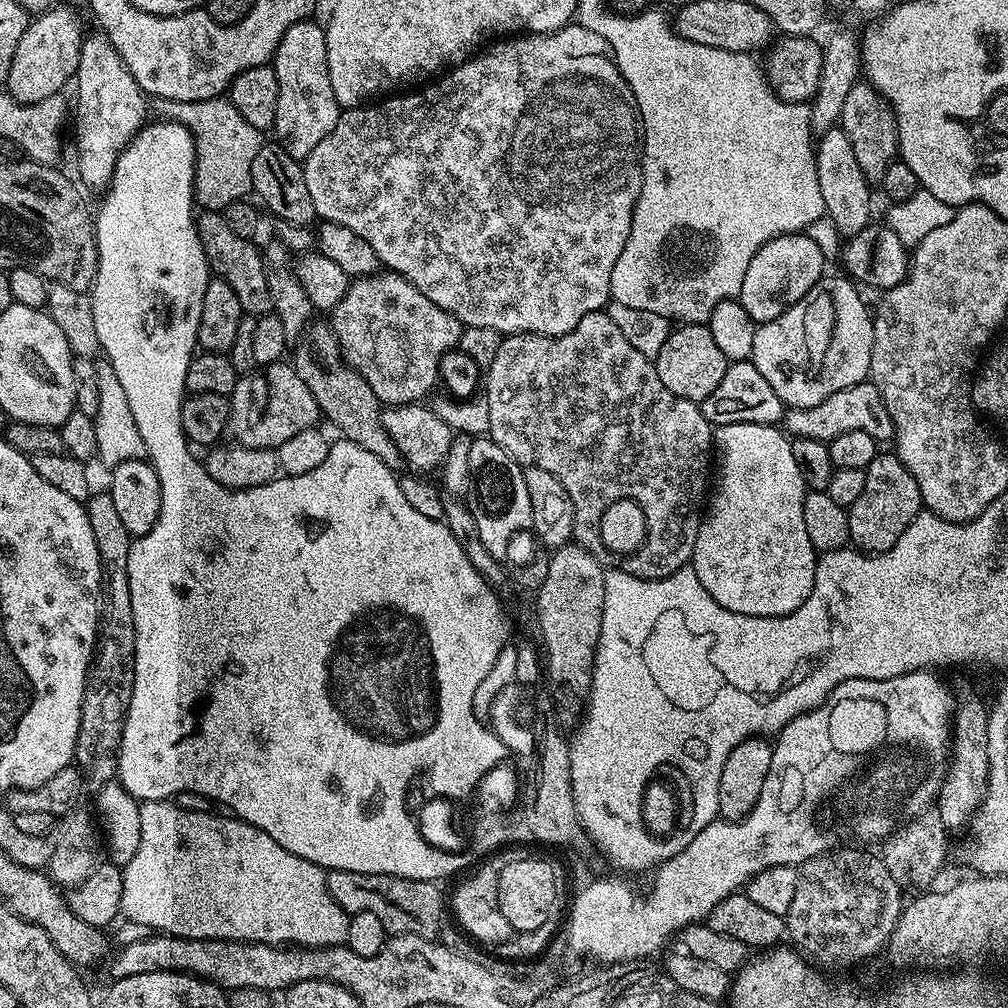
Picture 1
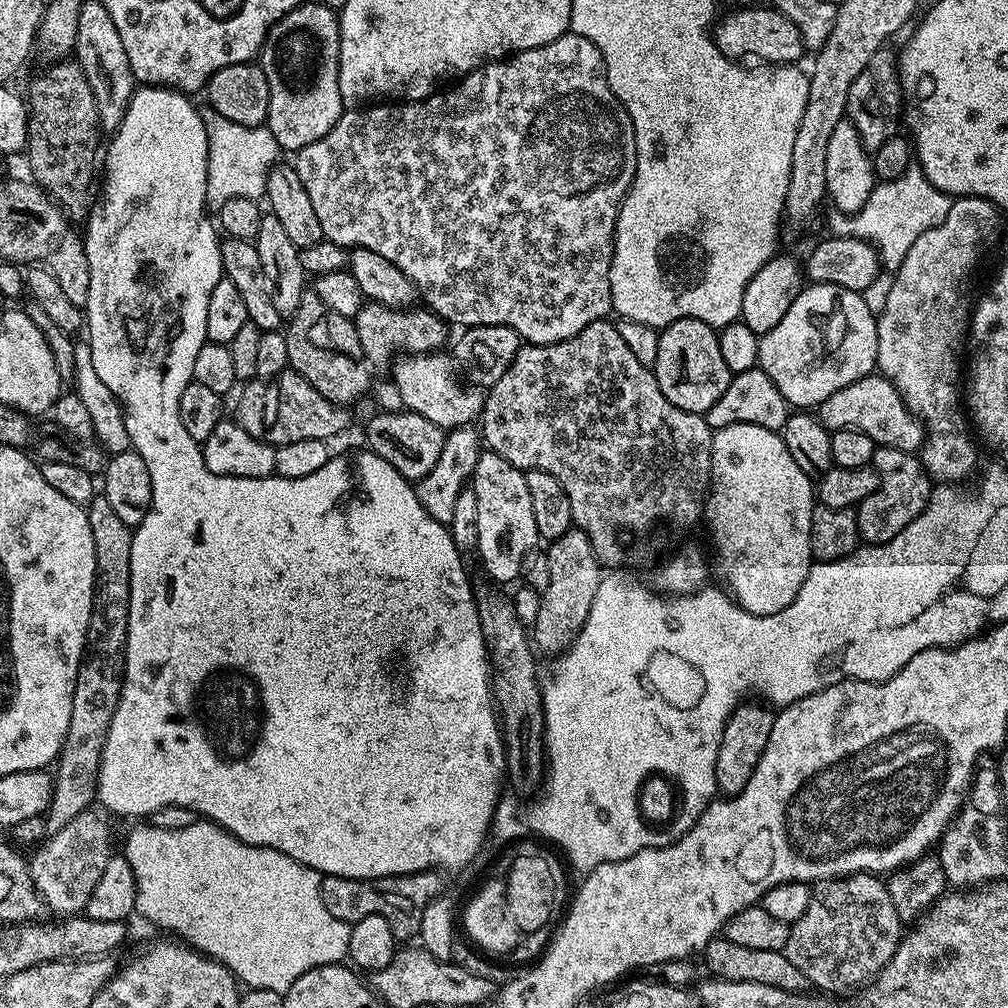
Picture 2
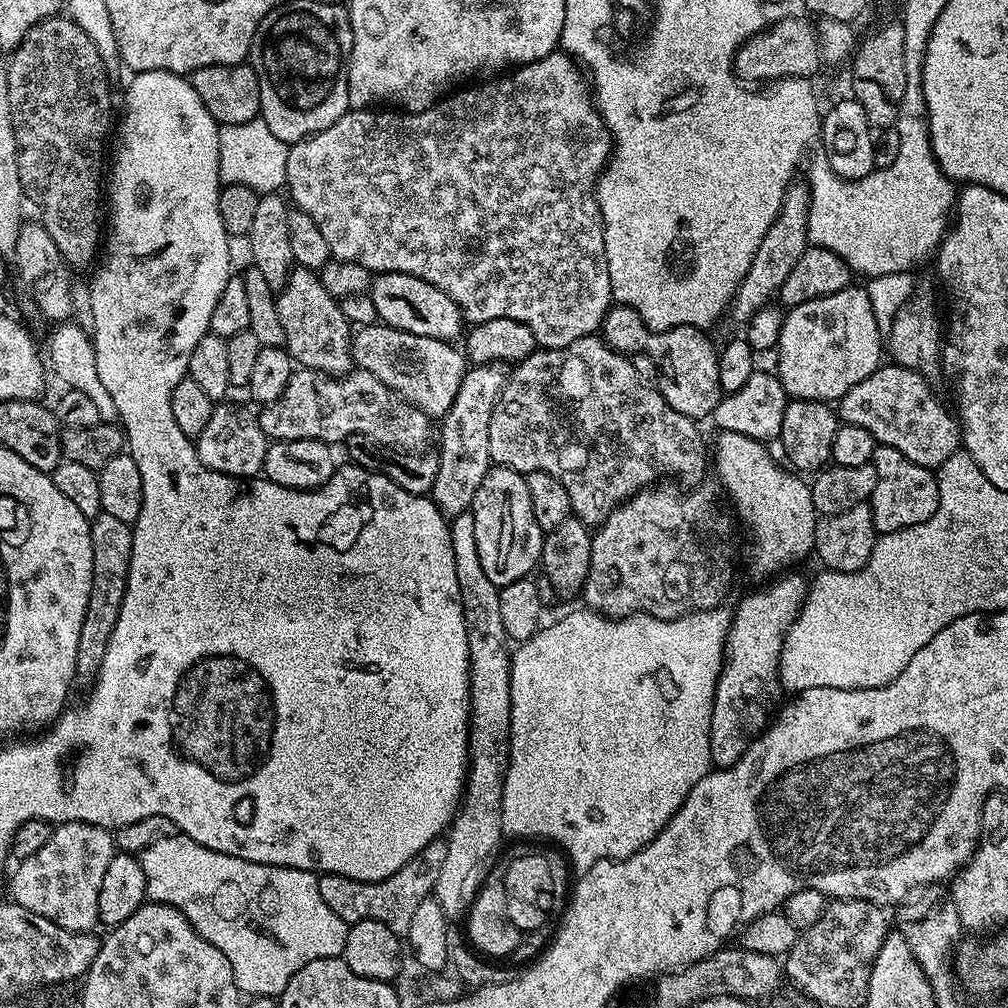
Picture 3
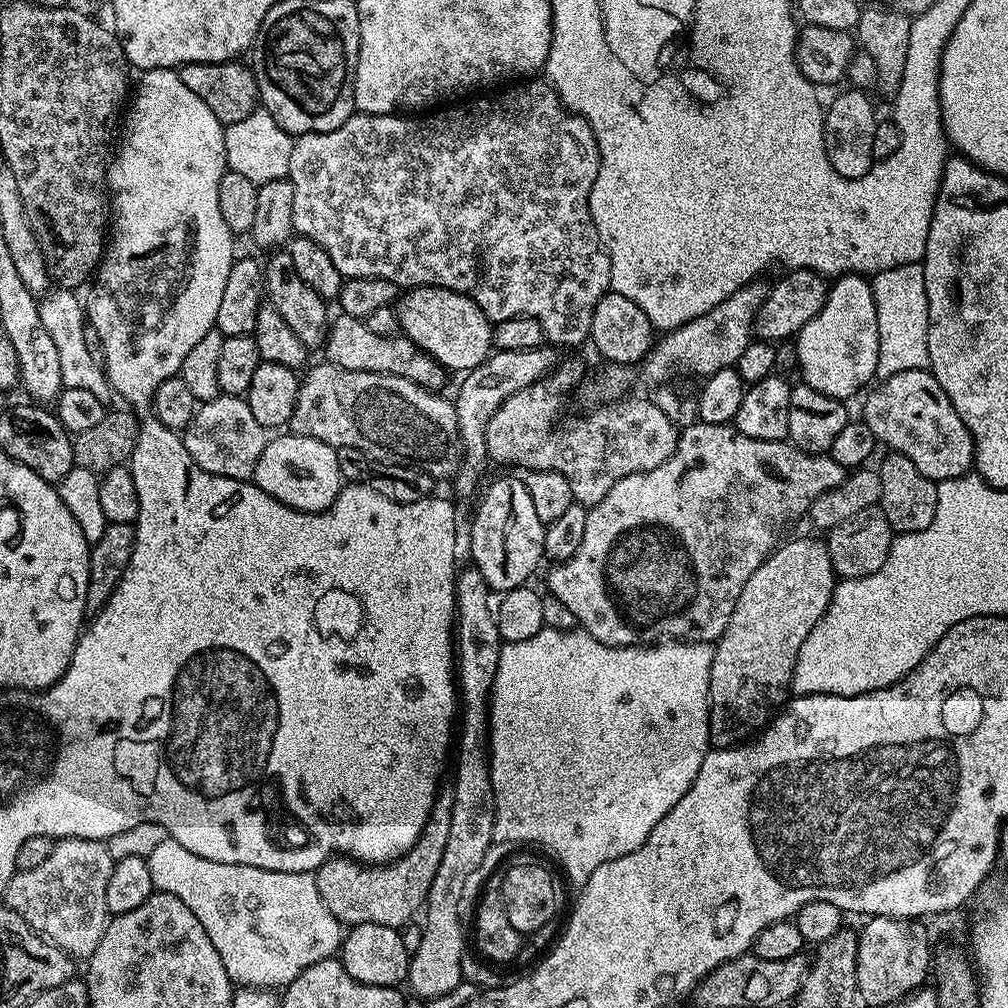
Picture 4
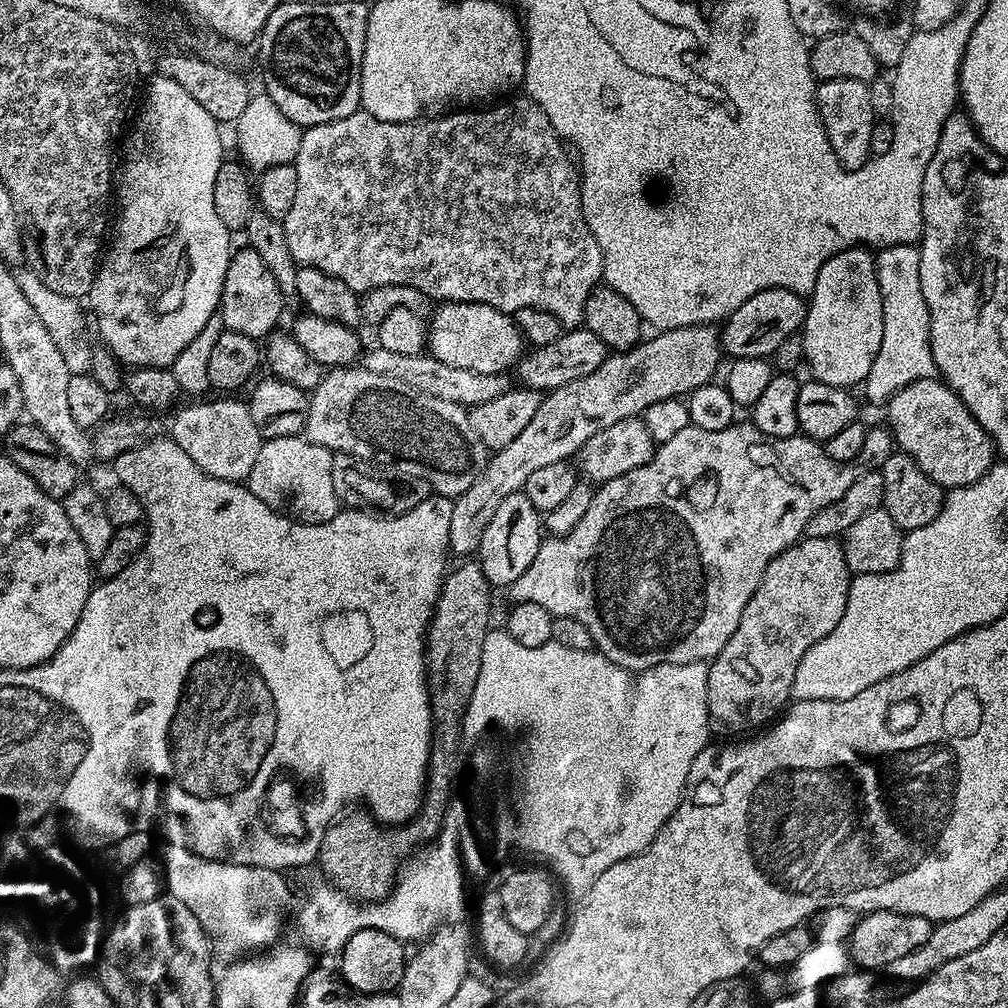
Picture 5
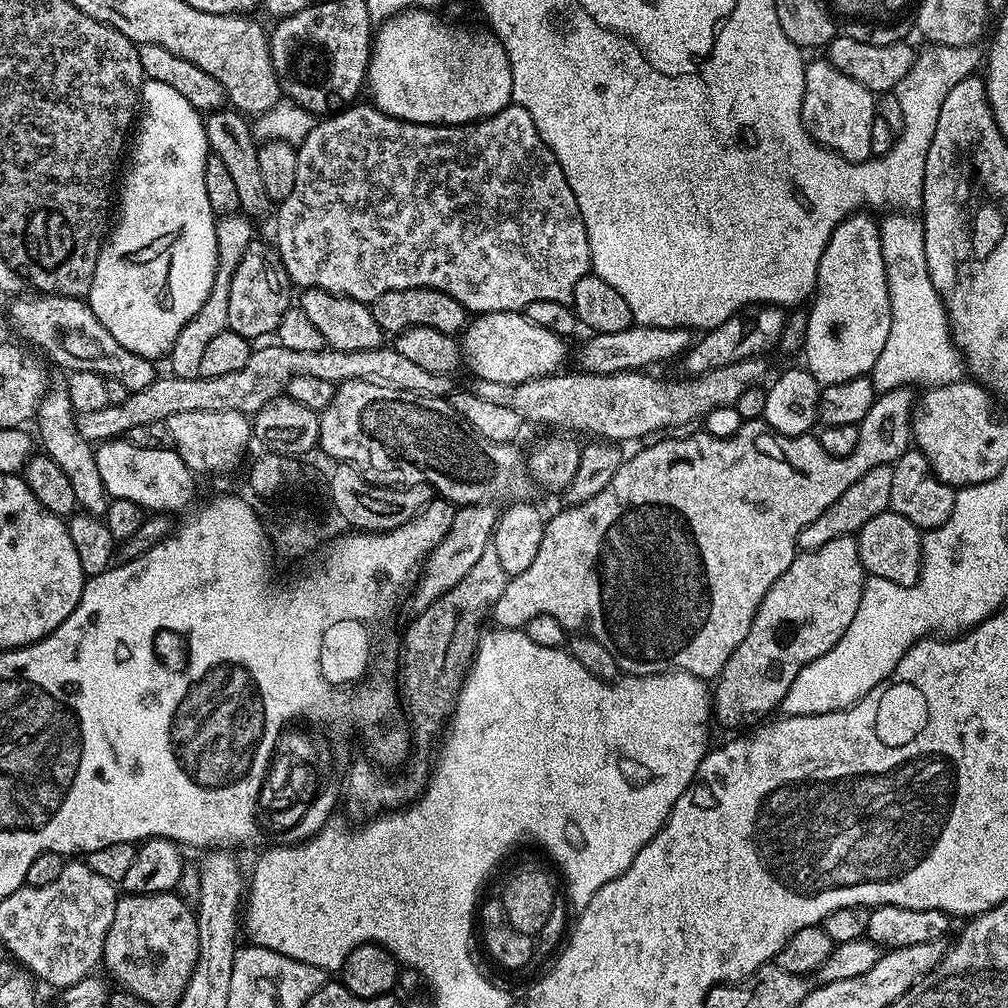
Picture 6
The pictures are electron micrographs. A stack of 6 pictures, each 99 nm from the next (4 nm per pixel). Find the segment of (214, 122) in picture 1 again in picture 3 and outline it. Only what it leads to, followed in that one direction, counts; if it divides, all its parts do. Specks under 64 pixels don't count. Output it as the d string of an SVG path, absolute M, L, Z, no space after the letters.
M262 119L241 124L222 124L218 134L220 178L224 184L250 186L261 194L280 192L286 184L286 158L289 145L283 144Z

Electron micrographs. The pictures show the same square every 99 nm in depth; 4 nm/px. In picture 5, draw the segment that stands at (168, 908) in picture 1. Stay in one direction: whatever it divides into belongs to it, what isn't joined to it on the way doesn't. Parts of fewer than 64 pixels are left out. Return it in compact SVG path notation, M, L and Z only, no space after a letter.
M165 843L162 867L167 895L178 898L198 918L215 955L243 958L275 945L284 928L284 907L288 904L285 873L274 868L229 864L207 860L177 844Z

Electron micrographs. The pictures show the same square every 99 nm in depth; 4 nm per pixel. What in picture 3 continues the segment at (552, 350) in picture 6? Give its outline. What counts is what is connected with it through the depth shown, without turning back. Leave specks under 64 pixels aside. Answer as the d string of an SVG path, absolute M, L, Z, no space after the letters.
M382 272L373 275L370 295L377 317L391 328L449 342L455 341L460 331L465 331L466 321L460 307L442 290L438 290L438 286L422 278L414 278L414 274Z

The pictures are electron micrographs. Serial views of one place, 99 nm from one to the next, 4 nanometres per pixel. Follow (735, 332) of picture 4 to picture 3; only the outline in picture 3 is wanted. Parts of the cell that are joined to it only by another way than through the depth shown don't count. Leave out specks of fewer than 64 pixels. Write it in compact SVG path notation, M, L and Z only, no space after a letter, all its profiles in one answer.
M793 182L784 191L780 213L776 215L770 230L766 230L766 238L762 238L762 246L758 246L750 262L750 270L746 270L732 298L730 316L732 312L733 318L740 323L740 326L746 325L756 311L767 305L779 293L782 282L786 282L790 270L794 270L798 258L802 258L802 254L810 246L808 215L811 201L812 189L807 183Z

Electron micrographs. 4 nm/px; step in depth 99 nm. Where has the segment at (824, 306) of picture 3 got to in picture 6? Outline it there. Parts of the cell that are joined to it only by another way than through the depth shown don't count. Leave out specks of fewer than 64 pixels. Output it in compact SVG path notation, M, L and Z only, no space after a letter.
M868 214L846 217L834 230L834 234L830 234L830 242L818 266L817 289L811 301L812 308L807 309L808 325L802 359L805 360L803 363L808 372L822 386L868 376L874 362L878 362L878 354L882 354L882 346L886 346L886 338L890 335L890 290L886 286L886 266L882 262L880 225L875 219L872 221L864 215Z

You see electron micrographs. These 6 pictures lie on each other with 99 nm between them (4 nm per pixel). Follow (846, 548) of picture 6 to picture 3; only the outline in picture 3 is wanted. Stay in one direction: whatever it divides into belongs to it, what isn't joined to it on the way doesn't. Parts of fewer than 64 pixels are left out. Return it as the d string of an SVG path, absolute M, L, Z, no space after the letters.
M792 570L787 574L777 575L771 582L765 584L768 584L765 588L760 588L757 592L741 598L740 605L732 612L732 625L728 627L728 639L724 641L724 665L716 683L710 718L710 754L716 768L728 768L734 762L738 762L738 758L746 754L752 741L768 727L781 703L780 655L782 646L788 627L796 621L796 616L808 597L809 581L803 580L796 570Z

